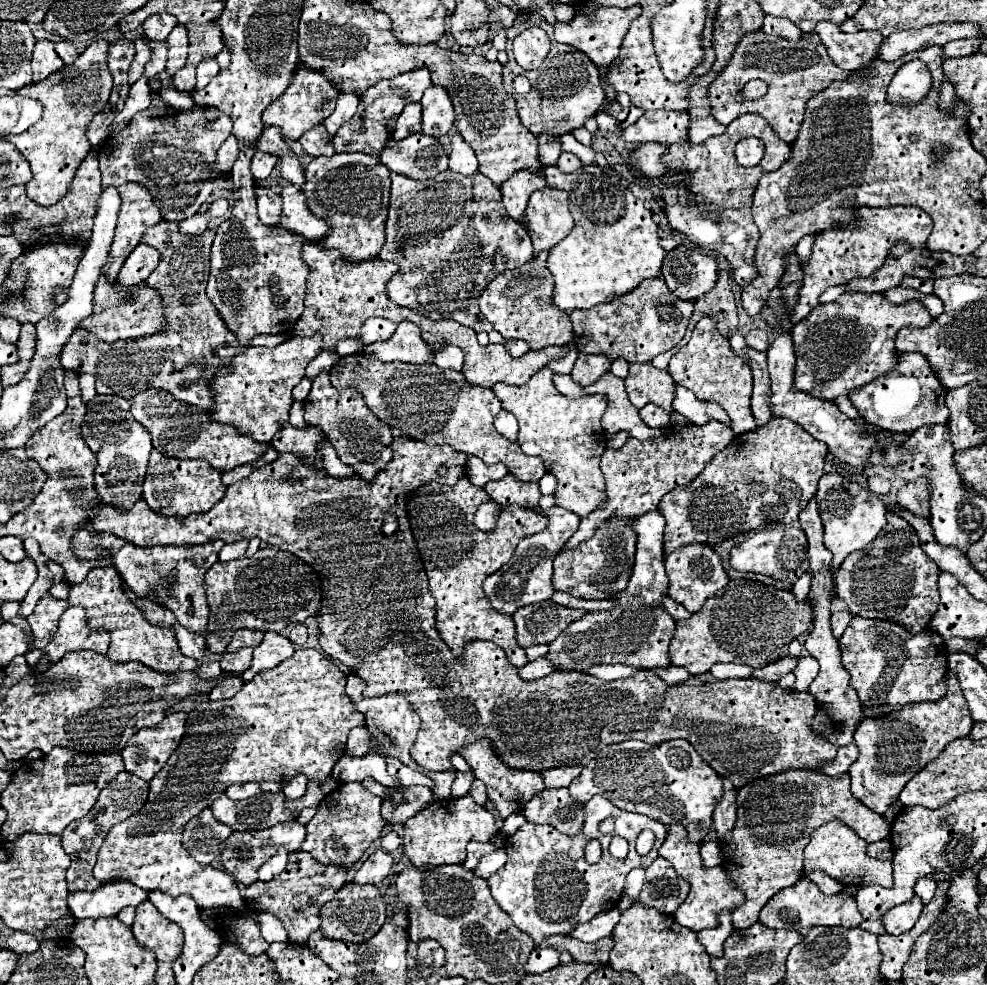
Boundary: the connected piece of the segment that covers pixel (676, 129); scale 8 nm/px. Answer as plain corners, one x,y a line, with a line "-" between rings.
673,110
645,112
633,126
623,130
623,140
645,144
645,142
683,142
687,138
689,114

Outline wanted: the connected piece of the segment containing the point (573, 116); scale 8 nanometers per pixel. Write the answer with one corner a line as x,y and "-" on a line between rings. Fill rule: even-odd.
583,52
573,54
573,58
571,58
571,54
561,56
561,62
545,60
541,64
541,68
537,68
537,70
521,70
521,68
517,70
517,68
511,68
511,66
513,64
507,64
505,74
503,74
505,88
511,94
513,94
511,80
517,74
527,76
529,84
531,84
529,94
513,94
513,96
517,100
517,112
519,112
519,118
521,118
523,126
533,134
563,136
563,134
583,126
585,120
595,116
605,102
605,92
601,88
599,70

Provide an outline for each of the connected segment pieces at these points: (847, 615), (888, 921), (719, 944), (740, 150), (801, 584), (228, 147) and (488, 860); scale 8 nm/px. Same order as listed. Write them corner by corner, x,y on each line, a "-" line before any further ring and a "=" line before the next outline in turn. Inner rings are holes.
841,610
841,612
835,612
833,616
831,616
831,626
833,626
833,634
837,636
837,638
841,638
841,634
843,634
843,630
847,628
847,624
849,624
849,620
853,618
853,614
849,612
849,610
=
913,896
909,902
891,908
891,910
883,916
885,930
887,930
889,934
903,934
903,932
911,930
913,924
917,922
921,910
923,910
923,902
921,902
919,896
=
721,912
717,920
719,920
717,928
697,932
697,940
705,946
705,950
707,950
709,956
723,956
723,944
725,944
725,940
727,940
727,938
731,936
731,932
733,932
731,912
=
755,138
741,140
735,148
735,154
737,154
737,162
741,166
755,166
763,158
763,144
=
807,571
805,572
805,576
801,576
797,581
797,584
793,586
793,594
795,594
797,600
805,600
805,598
808,597
812,578
813,575
=
229,136
221,148
217,150
217,164
215,164
215,172
221,172
221,174
227,174
233,166
233,162
237,160
237,154
239,154
239,142
237,138
=
495,850
495,852
491,852
489,856
483,856
483,858
481,858
481,862
475,866
473,874
475,874
475,876
481,876
481,878
489,878
489,876
495,874
501,866
505,866
505,862
507,862
505,850

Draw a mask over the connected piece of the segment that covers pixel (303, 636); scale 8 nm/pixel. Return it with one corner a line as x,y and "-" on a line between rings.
297,624
291,632
289,632
289,640
297,646
303,646
307,642
307,628
303,624

